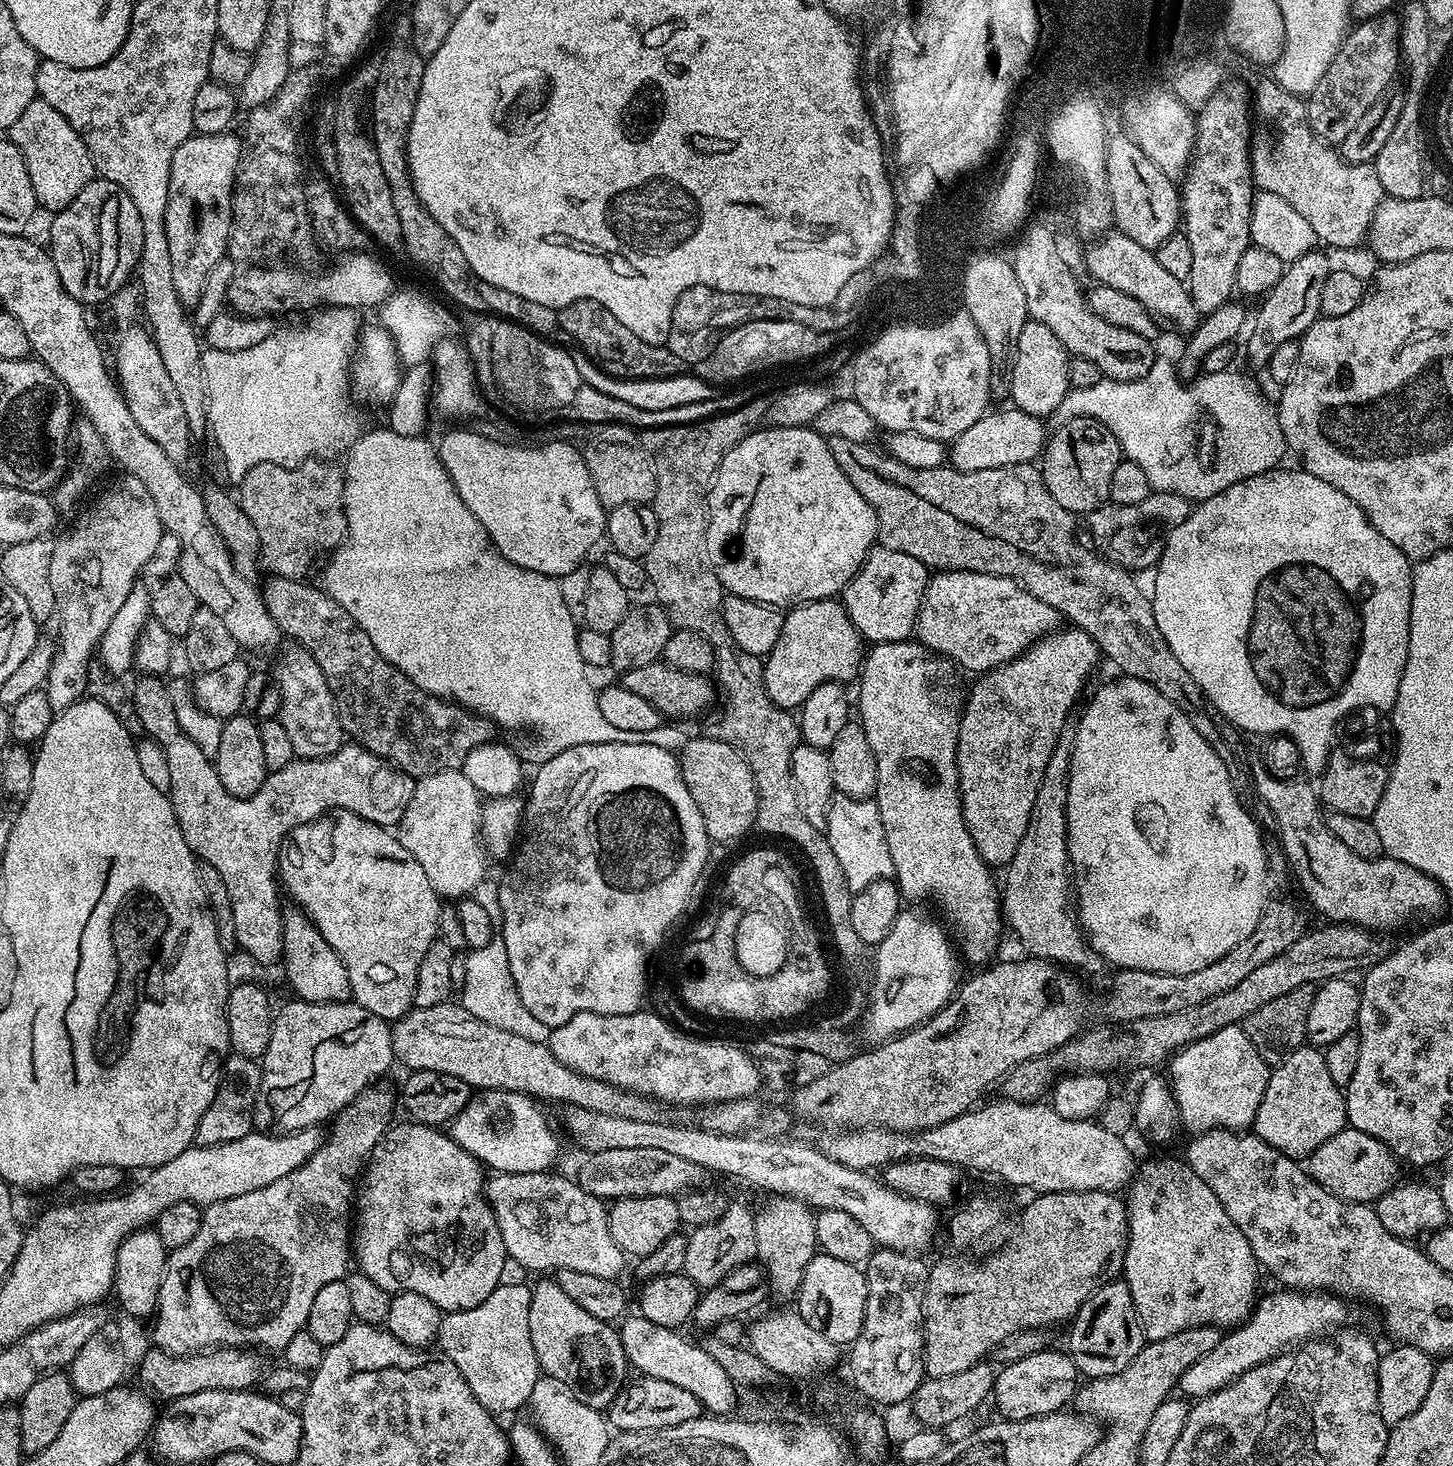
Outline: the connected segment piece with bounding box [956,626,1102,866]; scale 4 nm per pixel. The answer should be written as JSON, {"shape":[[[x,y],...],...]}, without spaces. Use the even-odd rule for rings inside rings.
{"shape":[[[1068,626],[1065,632],[1060,631],[1053,630],[1041,636],[1018,658],[983,673],[972,693],[969,696],[967,693],[962,708],[956,747],[962,814],[978,854],[989,866],[1006,866],[1010,858],[1014,858],[1014,850],[1018,850],[1018,842],[1022,842],[1022,834],[1026,834],[1028,819],[1034,810],[1034,798],[1038,798],[1038,786],[1042,786],[1042,774],[1050,762],[1050,754],[1054,754],[1058,738],[1065,735],[1068,715],[1079,702],[1088,684],[1088,675],[1102,660],[1094,638],[1083,629]]]}

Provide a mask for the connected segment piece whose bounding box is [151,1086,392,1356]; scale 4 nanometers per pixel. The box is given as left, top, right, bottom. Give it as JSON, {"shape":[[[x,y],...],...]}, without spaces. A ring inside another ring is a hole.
{"shape":[[[369,1086],[364,1091],[359,1092],[352,1100],[352,1103],[335,1117],[334,1123],[331,1125],[332,1133],[327,1133],[326,1139],[321,1143],[320,1149],[312,1155],[307,1162],[302,1165],[298,1170],[294,1170],[290,1174],[286,1174],[286,1178],[278,1178],[278,1182],[270,1182],[270,1186],[262,1186],[262,1190],[250,1190],[250,1194],[238,1194],[238,1198],[226,1198],[222,1202],[214,1202],[207,1205],[203,1209],[204,1217],[202,1218],[202,1226],[198,1226],[198,1234],[194,1234],[194,1238],[190,1238],[190,1242],[186,1242],[186,1246],[181,1248],[171,1249],[168,1257],[168,1265],[164,1267],[164,1277],[160,1283],[160,1292],[156,1296],[156,1310],[152,1324],[152,1340],[157,1349],[162,1352],[167,1352],[169,1356],[191,1356],[199,1354],[205,1350],[215,1349],[217,1346],[227,1346],[230,1348],[247,1349],[251,1346],[253,1349],[261,1350],[260,1348],[276,1348],[276,1350],[283,1350],[284,1347],[290,1342],[290,1338],[294,1338],[294,1334],[305,1331],[308,1319],[310,1318],[310,1306],[314,1303],[314,1298],[318,1295],[318,1290],[322,1290],[322,1286],[330,1286],[330,1282],[335,1280],[344,1280],[349,1275],[350,1267],[348,1268],[348,1260],[350,1264],[350,1233],[354,1228],[354,1189],[358,1184],[358,1177],[361,1175],[362,1169],[365,1167],[366,1161],[372,1155],[372,1149],[376,1147],[384,1138],[386,1129],[389,1127],[390,1121],[388,1119],[392,1116],[392,1096],[384,1088],[376,1088],[380,1086]]]}

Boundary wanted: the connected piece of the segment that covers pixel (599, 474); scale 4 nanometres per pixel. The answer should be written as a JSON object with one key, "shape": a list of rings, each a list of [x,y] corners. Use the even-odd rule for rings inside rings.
{"shape":[[[609,423],[599,427],[588,445],[583,445],[584,461],[594,488],[605,509],[627,504],[651,504],[656,497],[656,462],[637,429],[626,424]]]}

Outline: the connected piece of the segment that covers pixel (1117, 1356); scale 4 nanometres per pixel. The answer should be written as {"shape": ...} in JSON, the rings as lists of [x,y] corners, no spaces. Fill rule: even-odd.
{"shape":[[[1117,1278],[1102,1285],[1079,1310],[1071,1321],[1072,1333],[1068,1336],[1067,1351],[1081,1377],[1101,1380],[1129,1368],[1144,1347],[1144,1327],[1136,1313],[1130,1286]]]}

